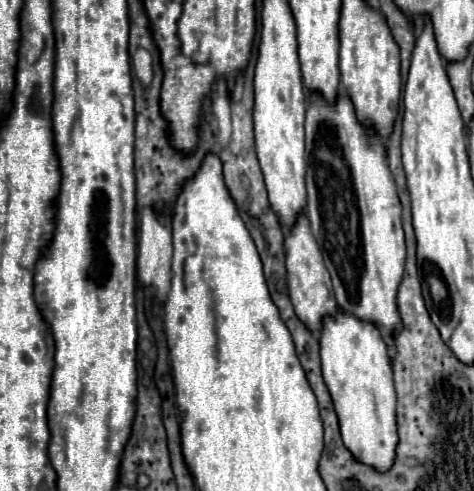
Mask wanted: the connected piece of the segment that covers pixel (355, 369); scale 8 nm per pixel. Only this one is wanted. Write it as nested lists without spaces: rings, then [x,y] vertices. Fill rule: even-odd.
[[[338,311],[334,319],[324,319],[320,357],[324,383],[330,391],[346,449],[356,461],[386,473],[396,459],[398,431],[392,365],[380,329],[372,323],[356,321],[356,317],[348,317],[348,313]]]

